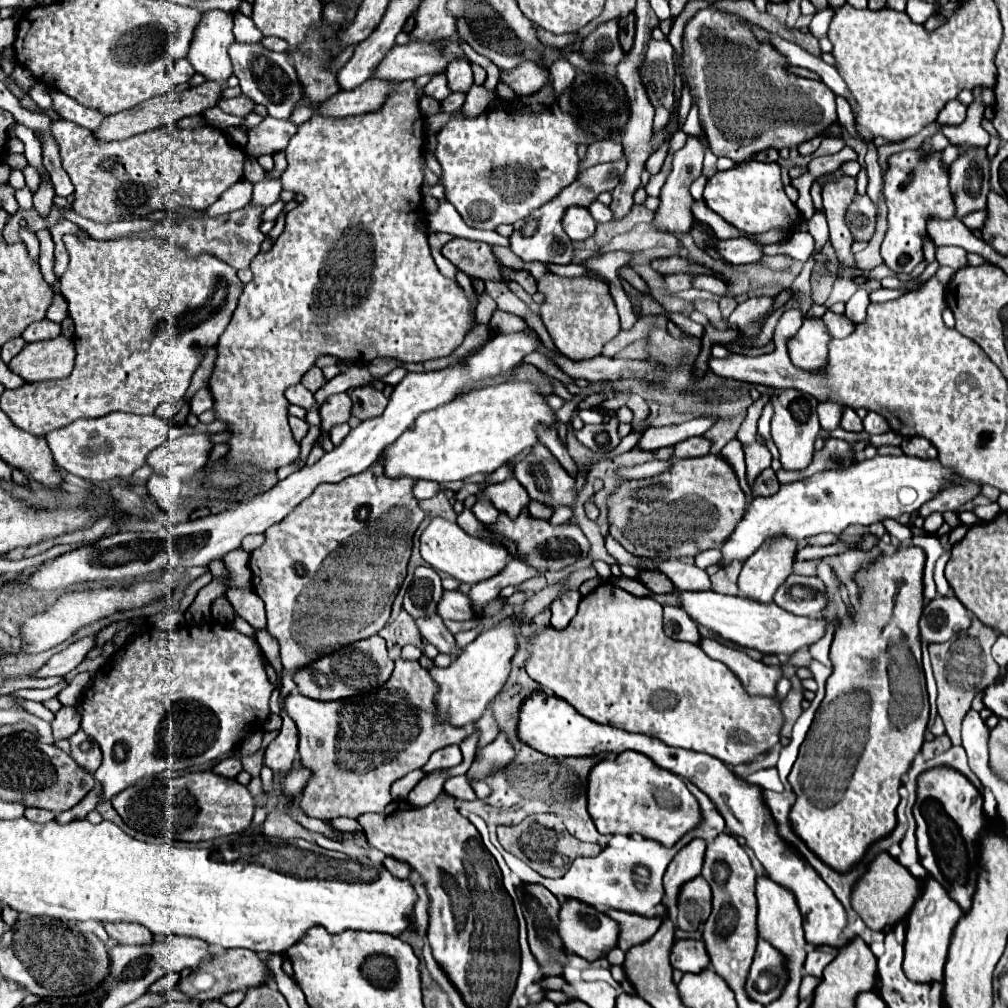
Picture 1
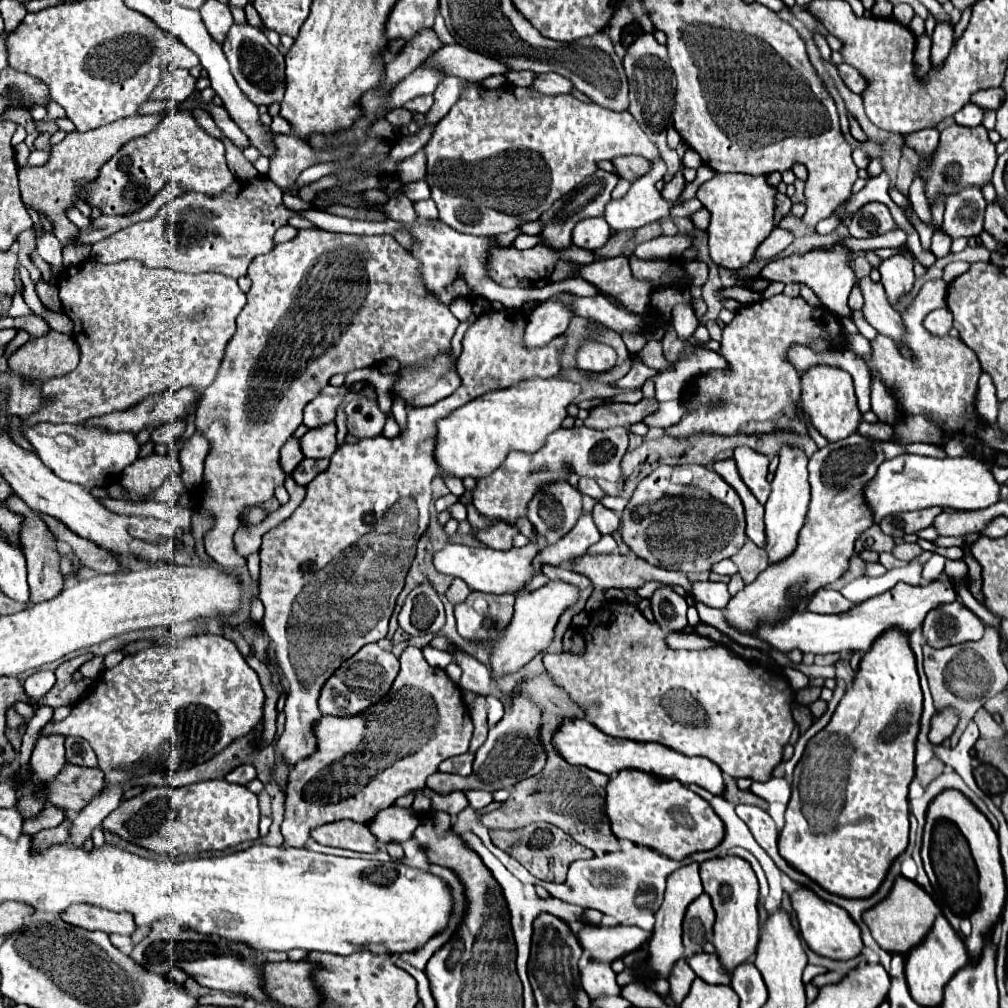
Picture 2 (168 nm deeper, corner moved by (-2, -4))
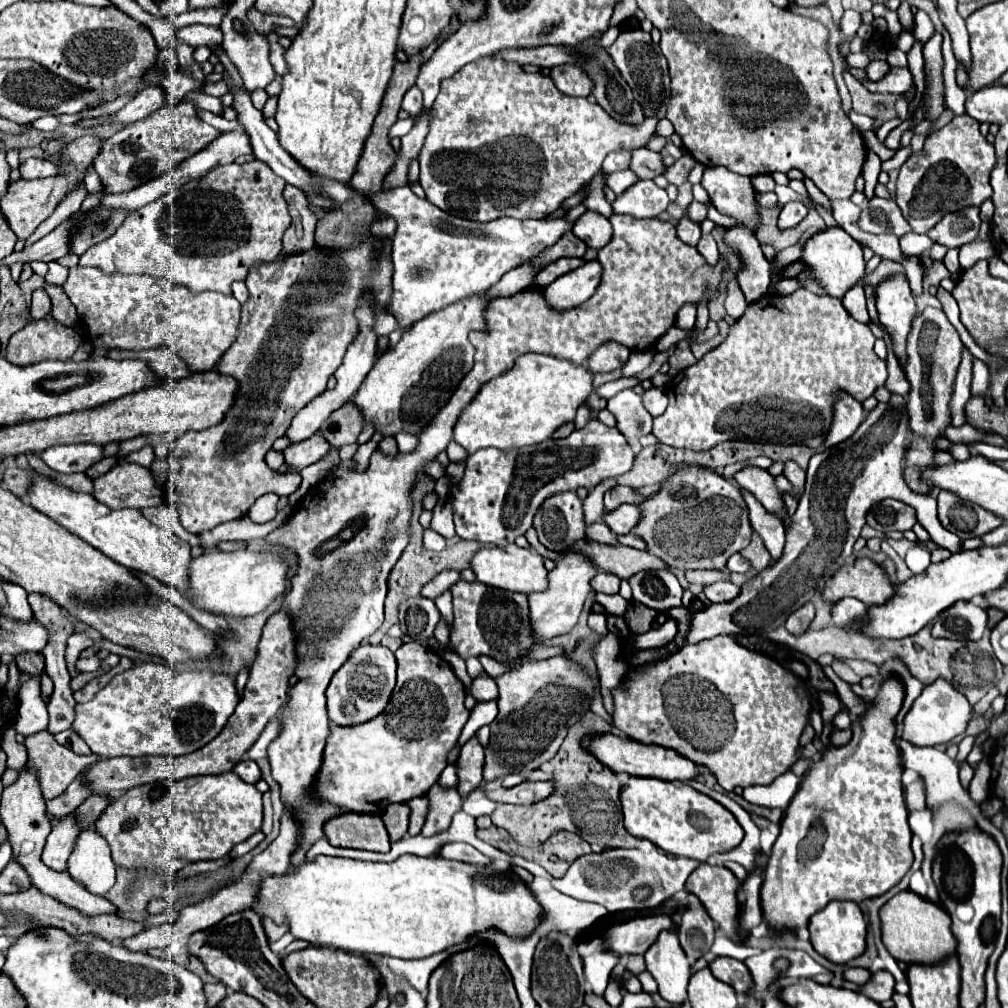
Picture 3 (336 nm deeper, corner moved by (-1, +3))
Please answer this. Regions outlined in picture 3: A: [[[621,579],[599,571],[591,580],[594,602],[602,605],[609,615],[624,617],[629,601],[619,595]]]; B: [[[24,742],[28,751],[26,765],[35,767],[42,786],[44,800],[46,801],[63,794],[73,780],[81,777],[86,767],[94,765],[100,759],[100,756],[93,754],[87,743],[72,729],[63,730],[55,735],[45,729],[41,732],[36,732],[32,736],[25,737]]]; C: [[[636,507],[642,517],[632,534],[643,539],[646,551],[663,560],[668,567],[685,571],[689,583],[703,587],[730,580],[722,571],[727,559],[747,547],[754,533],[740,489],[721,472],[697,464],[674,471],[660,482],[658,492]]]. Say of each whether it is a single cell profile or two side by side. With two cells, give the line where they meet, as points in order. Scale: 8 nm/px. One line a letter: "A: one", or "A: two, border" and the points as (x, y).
A: two, border (618, 593), (607, 594), (602, 591), (596, 591), (593, 594)
B: two, border (54, 735), (54, 738), (59, 743), (72, 751), (82, 755), (92, 754)
C: two, border (721, 570), (696, 568), (685, 571)

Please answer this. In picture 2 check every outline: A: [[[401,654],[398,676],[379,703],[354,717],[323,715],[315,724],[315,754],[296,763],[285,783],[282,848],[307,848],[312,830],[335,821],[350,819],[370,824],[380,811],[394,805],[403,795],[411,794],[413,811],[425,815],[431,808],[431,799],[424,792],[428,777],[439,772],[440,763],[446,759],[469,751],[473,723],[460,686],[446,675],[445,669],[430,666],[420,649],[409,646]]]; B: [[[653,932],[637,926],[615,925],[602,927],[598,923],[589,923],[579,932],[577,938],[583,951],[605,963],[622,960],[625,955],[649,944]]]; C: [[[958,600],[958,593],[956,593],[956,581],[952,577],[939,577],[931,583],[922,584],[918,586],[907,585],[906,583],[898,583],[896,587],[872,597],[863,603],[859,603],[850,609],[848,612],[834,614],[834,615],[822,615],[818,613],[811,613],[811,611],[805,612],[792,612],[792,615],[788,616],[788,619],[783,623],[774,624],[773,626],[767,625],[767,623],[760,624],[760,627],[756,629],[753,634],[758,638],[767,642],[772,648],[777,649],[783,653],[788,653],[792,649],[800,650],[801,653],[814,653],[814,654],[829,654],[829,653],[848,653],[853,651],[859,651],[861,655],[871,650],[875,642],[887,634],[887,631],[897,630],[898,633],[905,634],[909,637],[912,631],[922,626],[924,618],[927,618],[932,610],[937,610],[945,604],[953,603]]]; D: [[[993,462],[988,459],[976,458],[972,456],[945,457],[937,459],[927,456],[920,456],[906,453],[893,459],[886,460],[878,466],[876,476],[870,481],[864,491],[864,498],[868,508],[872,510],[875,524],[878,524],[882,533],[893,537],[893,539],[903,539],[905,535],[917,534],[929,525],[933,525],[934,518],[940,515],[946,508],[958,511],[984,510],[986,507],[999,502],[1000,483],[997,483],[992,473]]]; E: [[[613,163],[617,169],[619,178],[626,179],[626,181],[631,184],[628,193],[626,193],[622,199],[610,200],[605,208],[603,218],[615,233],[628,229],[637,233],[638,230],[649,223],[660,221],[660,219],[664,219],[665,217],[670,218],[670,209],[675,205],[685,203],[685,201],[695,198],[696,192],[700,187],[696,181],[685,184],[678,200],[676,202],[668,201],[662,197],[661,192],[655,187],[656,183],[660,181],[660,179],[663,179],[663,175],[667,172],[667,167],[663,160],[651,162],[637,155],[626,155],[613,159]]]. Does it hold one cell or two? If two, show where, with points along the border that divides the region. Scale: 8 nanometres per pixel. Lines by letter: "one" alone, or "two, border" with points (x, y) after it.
A: one
B: one
C: one
D: two, border (943, 509), (935, 505), (923, 509), (890, 513), (886, 514), (878, 523)
E: two, border (652, 162), (651, 169), (647, 173), (630, 183)

